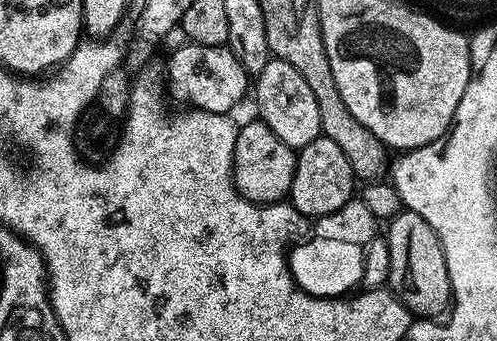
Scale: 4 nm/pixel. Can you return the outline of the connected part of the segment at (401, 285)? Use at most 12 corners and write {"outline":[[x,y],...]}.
{"outline":[[405,209],[389,220],[389,290],[411,316],[451,306],[436,229]]}

